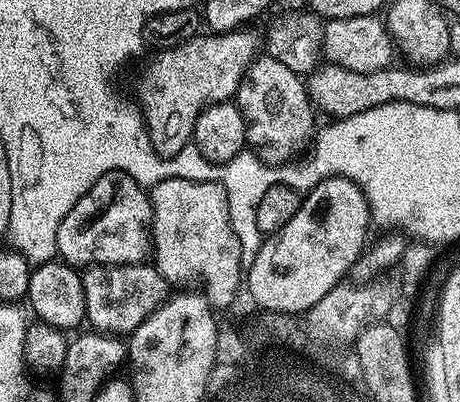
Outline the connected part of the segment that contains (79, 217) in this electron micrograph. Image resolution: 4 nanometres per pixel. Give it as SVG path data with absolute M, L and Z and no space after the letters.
M109 172L63 218L59 226L57 256L74 266L139 264L151 252L153 207L149 193L126 172Z

